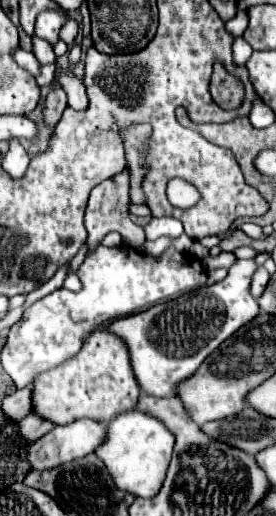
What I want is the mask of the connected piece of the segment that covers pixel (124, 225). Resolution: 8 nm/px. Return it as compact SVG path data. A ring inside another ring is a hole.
M122 171L120 175L108 179L108 181L102 181L100 185L96 185L96 189L90 193L88 207L86 207L86 217L84 217L84 223L86 223L86 229L88 229L88 241L86 241L86 245L90 247L90 251L110 231L120 233L122 240L130 247L138 248L146 243L144 229L136 225L136 223L132 223L130 217L128 217L128 205L130 205L128 183L130 183L130 175L128 175L128 171Z

